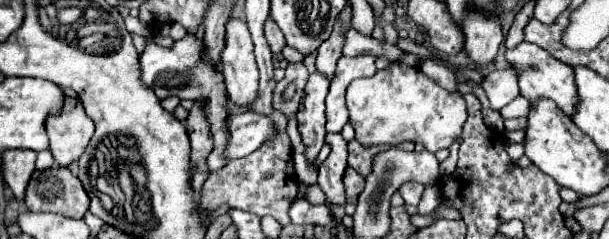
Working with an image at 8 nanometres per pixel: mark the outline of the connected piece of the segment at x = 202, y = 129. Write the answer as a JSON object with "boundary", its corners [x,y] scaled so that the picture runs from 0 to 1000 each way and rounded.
{"boundary":[[[319,431],[309,498],[305,498],[305,531],[309,531],[309,565],[312,565],[312,598],[315,598],[315,707],[319,707],[319,799],[325,808],[335,774],[335,757],[342,749],[342,690],[338,665],[348,632],[348,556],[342,531],[342,506],[335,498],[335,464],[328,431]]]}

